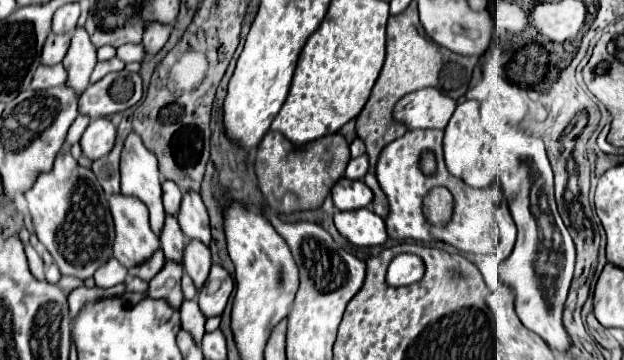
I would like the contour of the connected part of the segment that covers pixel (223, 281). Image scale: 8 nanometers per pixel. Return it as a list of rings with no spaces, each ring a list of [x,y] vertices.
[[[212,264],[210,268],[210,274],[204,282],[204,286],[200,288],[200,310],[206,318],[210,316],[220,316],[226,308],[226,302],[230,298],[230,292],[234,288],[234,282],[230,278],[230,274],[218,266],[218,264]]]

